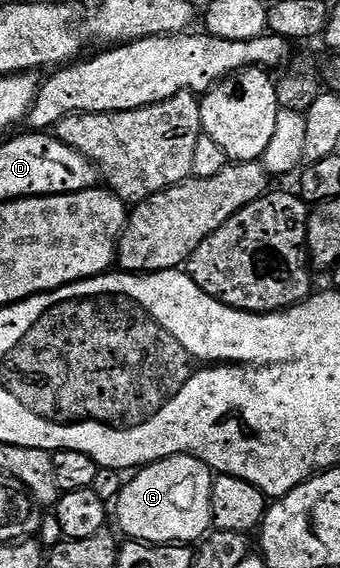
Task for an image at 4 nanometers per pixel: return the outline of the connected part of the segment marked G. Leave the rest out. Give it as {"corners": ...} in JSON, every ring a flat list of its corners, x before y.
{"corners":[[175,454,161,462,137,469,132,478,120,490,114,506,114,522,128,533,133,542,147,542,153,546,169,544,196,544,213,529,212,524,212,479,214,472,202,460,189,454]]}

